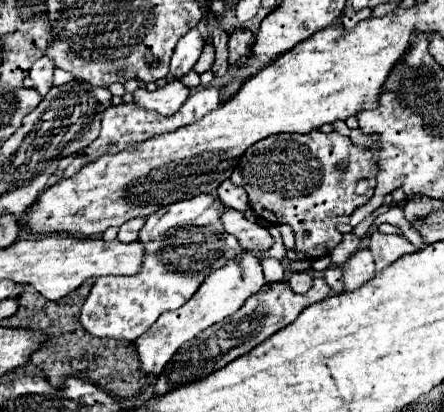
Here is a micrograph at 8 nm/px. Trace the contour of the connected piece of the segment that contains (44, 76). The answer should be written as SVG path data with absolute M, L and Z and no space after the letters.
M43 56L43 58L39 58L35 64L33 64L33 68L31 68L31 72L29 72L29 76L33 78L33 82L37 84L37 92L41 94L41 96L45 96L55 84L53 84L53 70L55 70L55 64L53 64L53 60L49 60L47 56Z

